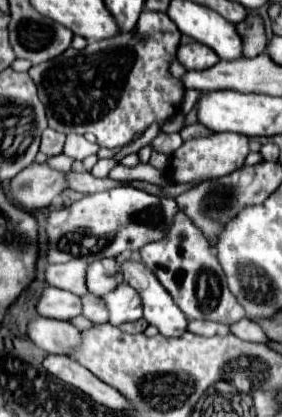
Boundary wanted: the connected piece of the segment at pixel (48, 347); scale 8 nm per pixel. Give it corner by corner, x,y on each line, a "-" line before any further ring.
33,316
27,324
27,336
35,346
47,354
67,354
73,344
77,344
79,330
63,320

